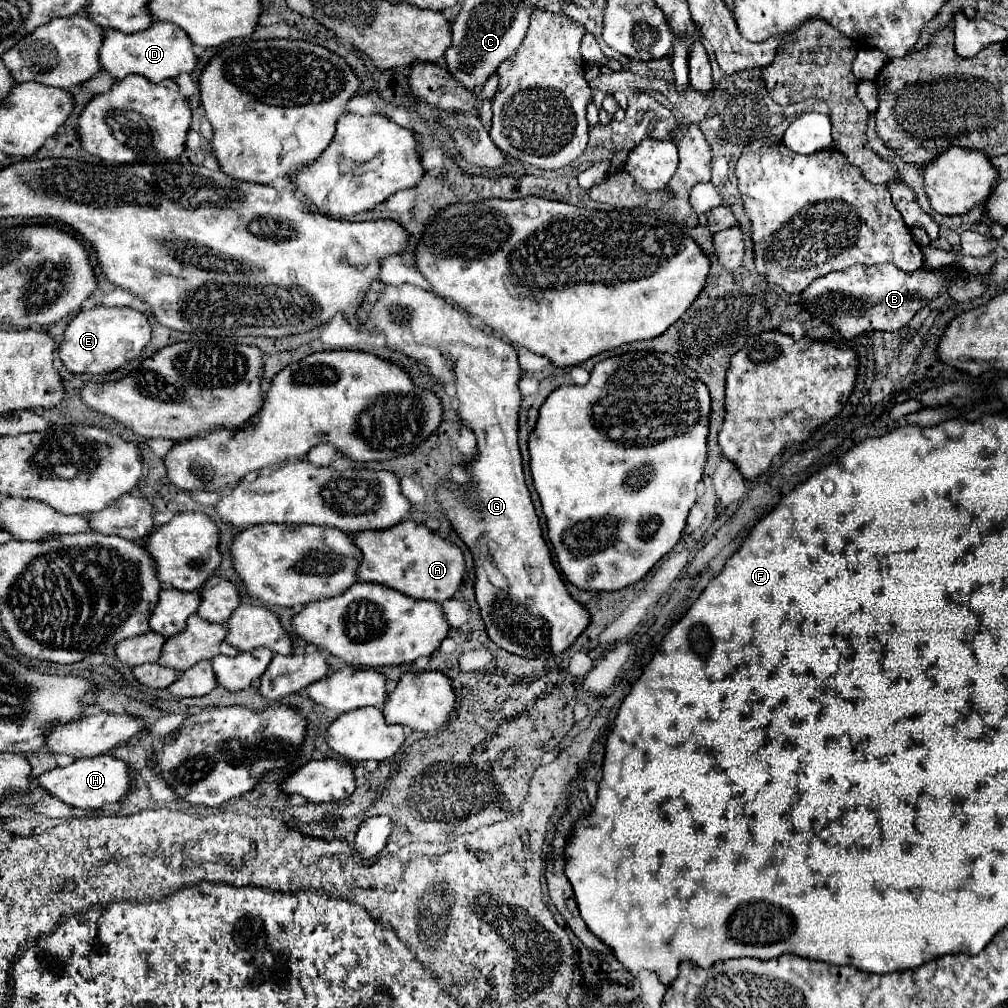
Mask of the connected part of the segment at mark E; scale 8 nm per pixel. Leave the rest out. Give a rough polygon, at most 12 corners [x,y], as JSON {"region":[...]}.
{"region":[[81,309],[59,357],[71,373],[107,373],[151,339],[145,313]]}

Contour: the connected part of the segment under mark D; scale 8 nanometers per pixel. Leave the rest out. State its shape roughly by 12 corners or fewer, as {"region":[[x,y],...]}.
{"region":[[155,21],[131,35],[105,29],[99,65],[115,81],[191,73],[183,29]]}

